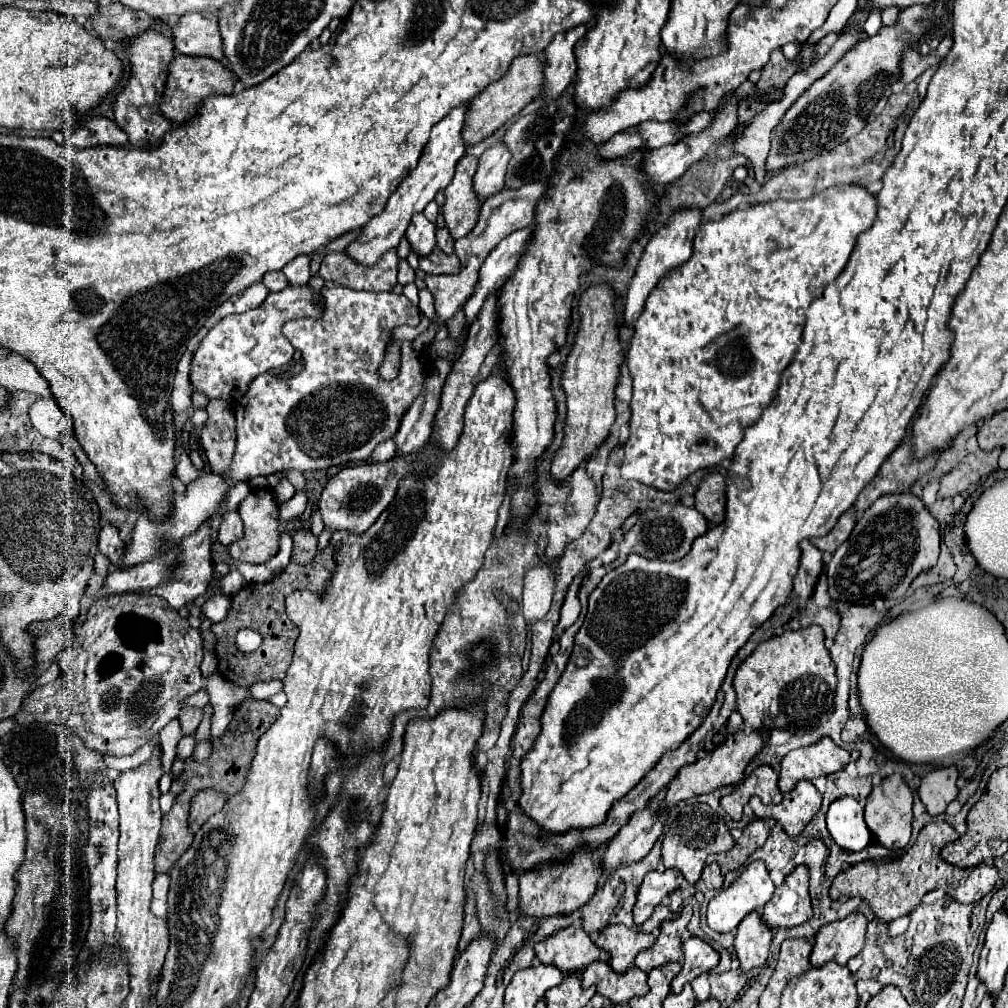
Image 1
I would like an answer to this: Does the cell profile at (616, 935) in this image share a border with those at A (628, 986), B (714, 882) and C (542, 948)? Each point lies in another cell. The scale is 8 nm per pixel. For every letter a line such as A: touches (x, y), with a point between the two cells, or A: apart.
A: touches (618, 972)
B: apart
C: touches (604, 950)

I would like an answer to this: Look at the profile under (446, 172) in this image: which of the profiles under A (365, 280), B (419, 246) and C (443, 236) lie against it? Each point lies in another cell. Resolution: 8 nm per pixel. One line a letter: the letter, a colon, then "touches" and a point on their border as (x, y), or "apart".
A: touches (363, 264)
B: touches (409, 222)
C: apart

